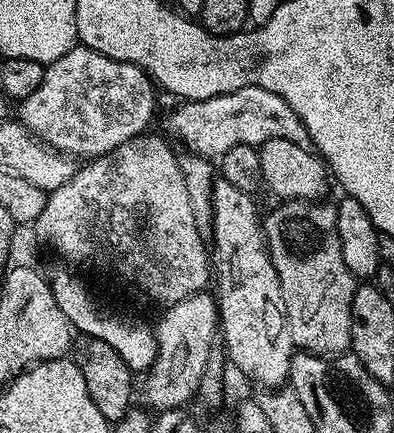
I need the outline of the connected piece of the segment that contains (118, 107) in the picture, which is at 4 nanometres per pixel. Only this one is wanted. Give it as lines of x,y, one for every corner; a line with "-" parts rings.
82,44
76,45
63,57
46,65
40,86
20,103
20,123
31,135
47,147
72,158
92,160
110,155
124,142
142,135
153,116
155,91
144,70
133,62
113,61

